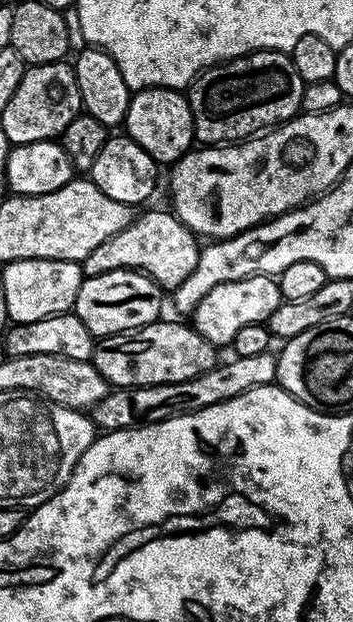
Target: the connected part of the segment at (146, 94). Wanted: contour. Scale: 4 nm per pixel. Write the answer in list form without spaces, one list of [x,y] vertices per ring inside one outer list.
[[[151,86],[137,90],[128,99],[122,130],[127,137],[148,153],[157,164],[175,164],[184,154],[193,149],[196,129],[192,109],[181,91]]]

